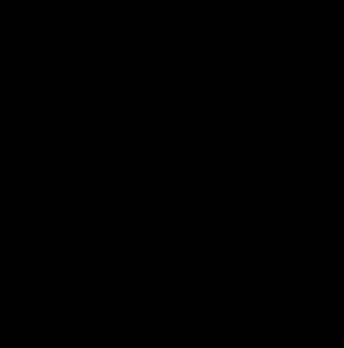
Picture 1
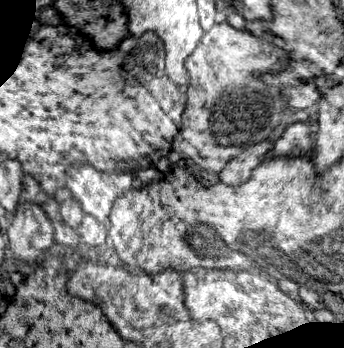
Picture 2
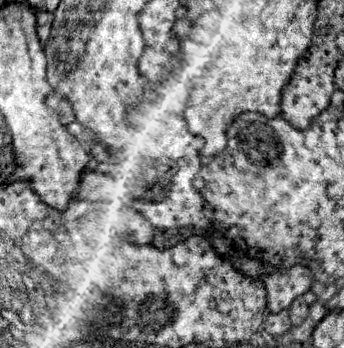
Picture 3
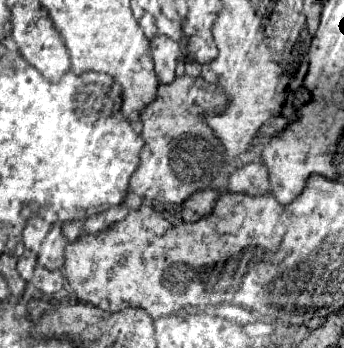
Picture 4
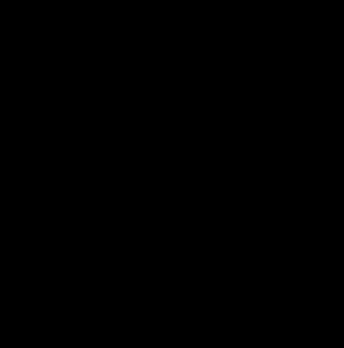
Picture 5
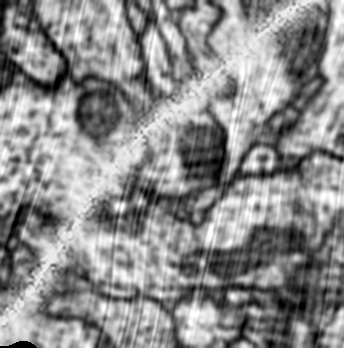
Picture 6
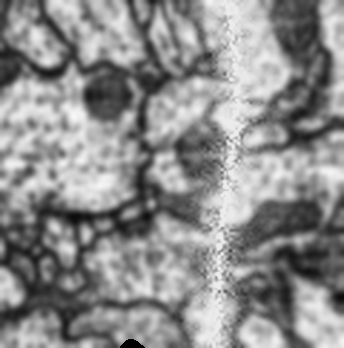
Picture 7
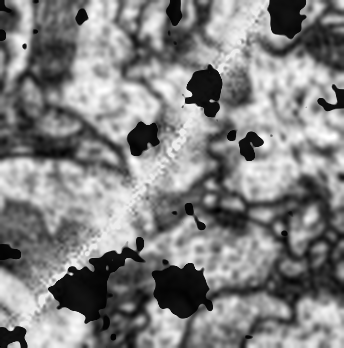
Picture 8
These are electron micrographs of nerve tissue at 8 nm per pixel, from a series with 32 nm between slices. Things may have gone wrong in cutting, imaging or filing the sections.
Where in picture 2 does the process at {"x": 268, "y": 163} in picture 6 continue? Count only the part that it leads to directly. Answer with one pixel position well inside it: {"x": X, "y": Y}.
{"x": 294, "y": 140}

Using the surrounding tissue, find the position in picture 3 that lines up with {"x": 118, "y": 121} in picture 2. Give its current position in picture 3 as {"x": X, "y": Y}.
{"x": 278, "y": 216}

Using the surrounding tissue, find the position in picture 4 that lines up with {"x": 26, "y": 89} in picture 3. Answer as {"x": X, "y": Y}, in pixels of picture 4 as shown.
{"x": 327, "y": 87}

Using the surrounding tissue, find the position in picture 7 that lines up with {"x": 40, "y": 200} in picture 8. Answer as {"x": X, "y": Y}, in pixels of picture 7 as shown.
{"x": 335, "y": 179}

